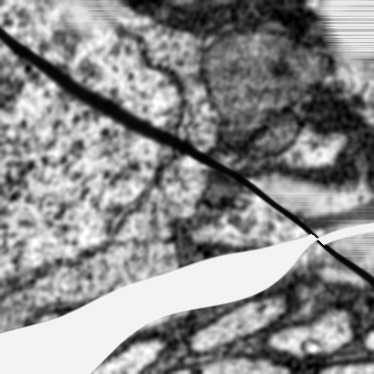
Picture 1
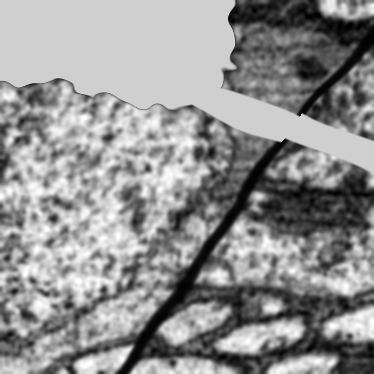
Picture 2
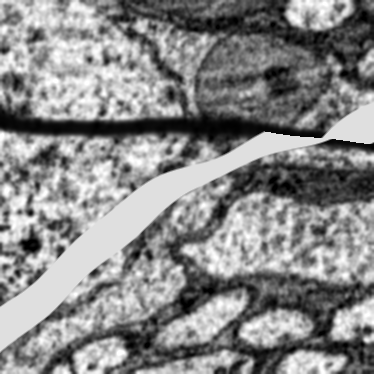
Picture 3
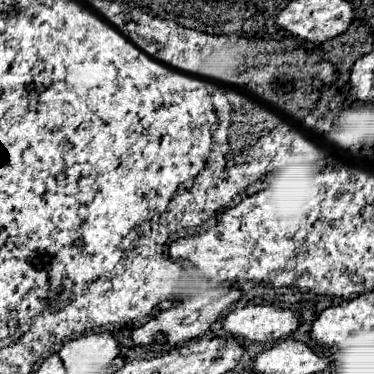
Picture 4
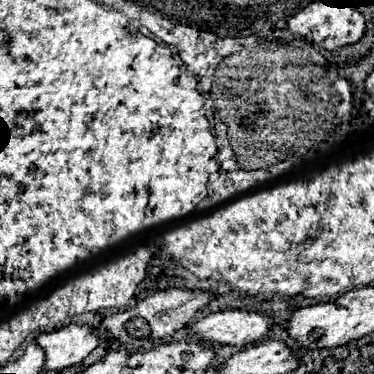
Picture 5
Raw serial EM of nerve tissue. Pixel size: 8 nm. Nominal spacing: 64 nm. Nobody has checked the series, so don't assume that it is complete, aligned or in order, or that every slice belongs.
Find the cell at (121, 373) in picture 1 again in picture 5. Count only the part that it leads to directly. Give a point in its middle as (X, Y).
(66, 347)

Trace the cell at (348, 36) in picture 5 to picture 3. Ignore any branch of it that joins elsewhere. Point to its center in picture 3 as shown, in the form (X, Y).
(319, 7)

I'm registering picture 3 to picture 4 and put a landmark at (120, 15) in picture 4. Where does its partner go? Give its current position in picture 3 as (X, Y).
(118, 10)

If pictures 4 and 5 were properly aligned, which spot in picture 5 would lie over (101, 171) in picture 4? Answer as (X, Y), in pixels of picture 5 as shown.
(102, 204)

